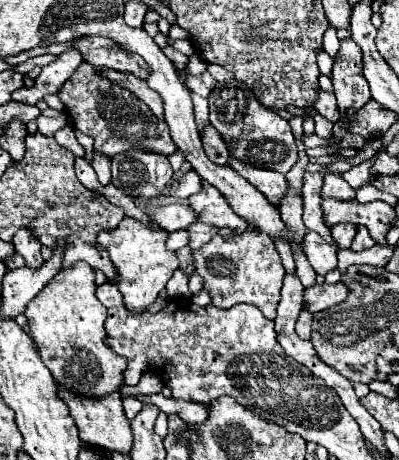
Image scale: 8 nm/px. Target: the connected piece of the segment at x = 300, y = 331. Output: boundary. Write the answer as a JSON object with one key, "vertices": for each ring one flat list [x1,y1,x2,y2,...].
{"vertices":[[301,311,299,321,297,321,297,335,301,339,309,339,311,337,311,313,309,311]]}

